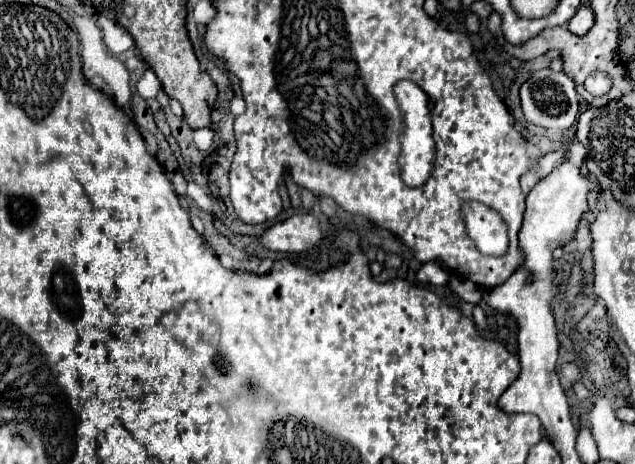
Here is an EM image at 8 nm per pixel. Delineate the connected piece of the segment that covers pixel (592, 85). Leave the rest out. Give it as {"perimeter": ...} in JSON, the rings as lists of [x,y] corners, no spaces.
{"perimeter":[[[591,74],[587,80],[585,80],[585,88],[593,94],[593,96],[603,96],[609,92],[609,86],[611,86],[611,78],[607,74]]]}

